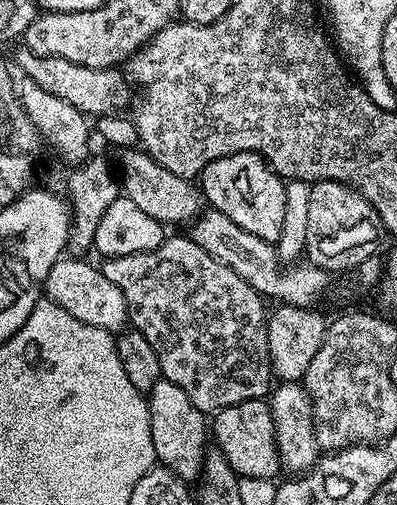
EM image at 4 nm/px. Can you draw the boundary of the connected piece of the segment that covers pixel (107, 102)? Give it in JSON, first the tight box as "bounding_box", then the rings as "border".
{"bounding_box":[17,46,122,118],"border":[[[25,46],[19,48],[17,68],[24,70],[38,86],[48,90],[48,94],[56,94],[56,98],[64,98],[64,102],[72,102],[76,110],[80,110],[90,118],[109,116],[121,109],[118,107],[122,104],[122,88],[118,83],[121,82],[122,76],[118,70],[89,68],[70,62],[68,58],[38,56]]]}

